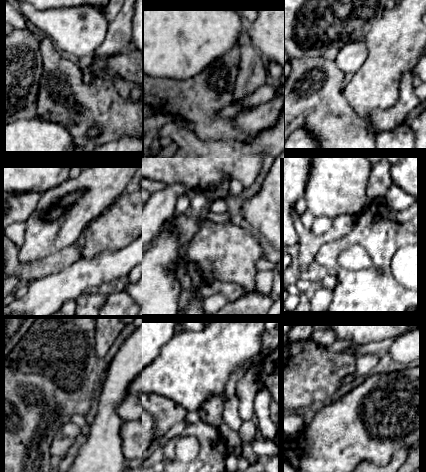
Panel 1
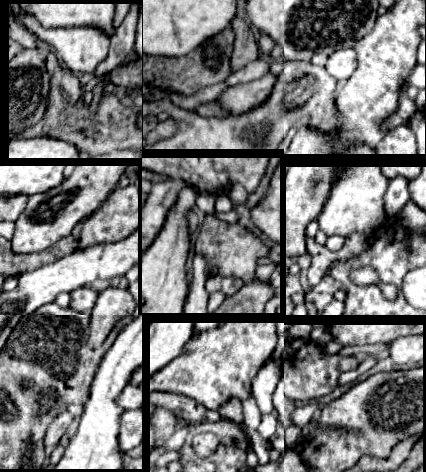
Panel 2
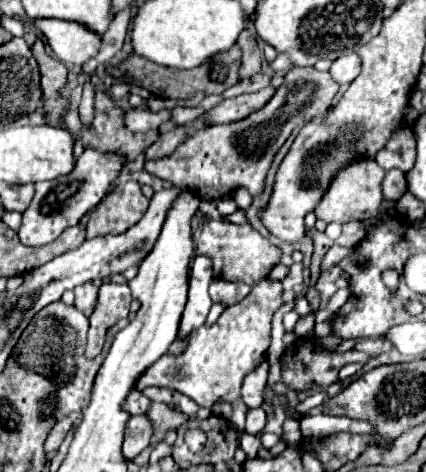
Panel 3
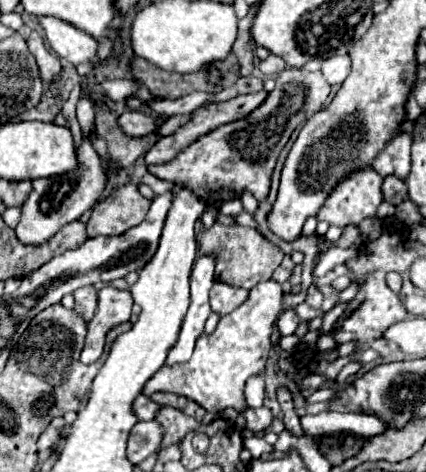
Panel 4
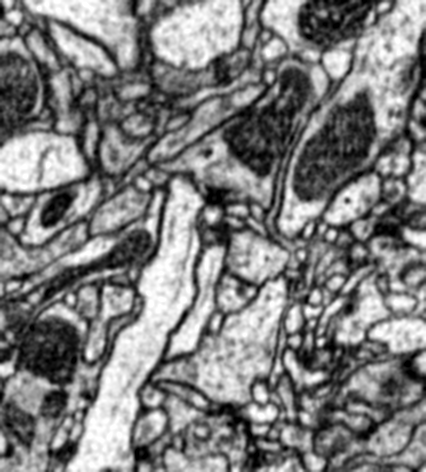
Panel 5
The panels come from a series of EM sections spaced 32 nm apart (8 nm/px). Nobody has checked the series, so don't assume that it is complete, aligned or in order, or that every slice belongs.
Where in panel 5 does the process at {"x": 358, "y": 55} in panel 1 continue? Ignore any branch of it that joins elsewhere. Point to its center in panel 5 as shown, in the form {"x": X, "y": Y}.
{"x": 336, "y": 63}

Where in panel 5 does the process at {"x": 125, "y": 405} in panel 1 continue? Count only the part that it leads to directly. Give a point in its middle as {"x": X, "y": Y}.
{"x": 152, "y": 397}

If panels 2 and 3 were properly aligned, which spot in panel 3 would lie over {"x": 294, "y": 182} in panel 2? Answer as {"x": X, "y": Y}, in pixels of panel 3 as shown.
{"x": 290, "y": 166}

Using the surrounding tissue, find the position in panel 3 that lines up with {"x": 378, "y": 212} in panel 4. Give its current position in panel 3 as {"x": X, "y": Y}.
{"x": 379, "y": 209}

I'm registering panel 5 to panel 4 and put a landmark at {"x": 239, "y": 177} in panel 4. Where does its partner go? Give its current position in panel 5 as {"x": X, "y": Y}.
{"x": 241, "y": 178}

